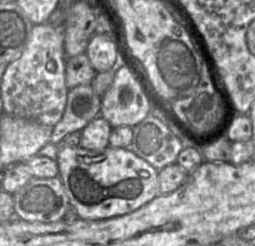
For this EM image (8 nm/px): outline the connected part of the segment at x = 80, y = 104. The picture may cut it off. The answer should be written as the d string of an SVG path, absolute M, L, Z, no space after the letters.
M91 84L79 85L68 90L65 110L60 121L53 127L51 142L55 145L62 143L63 138L75 131L81 131L94 118L100 115L101 97L97 95Z

